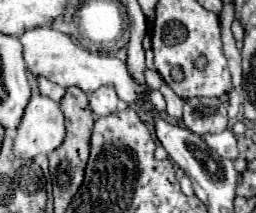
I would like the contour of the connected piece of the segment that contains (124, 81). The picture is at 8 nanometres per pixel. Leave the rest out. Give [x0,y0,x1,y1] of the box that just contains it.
[20,26,166,114]

